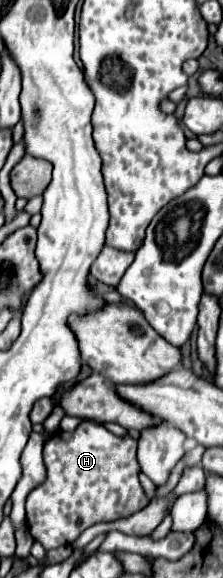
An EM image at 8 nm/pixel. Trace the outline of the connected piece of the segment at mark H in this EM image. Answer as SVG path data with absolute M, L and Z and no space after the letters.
M82 420L82 424L72 432L54 432L44 444L44 466L46 480L26 496L26 522L32 538L46 550L72 544L92 524L128 518L148 506L148 498L138 480L140 464L136 460L136 440L128 434L114 436L94 420Z

